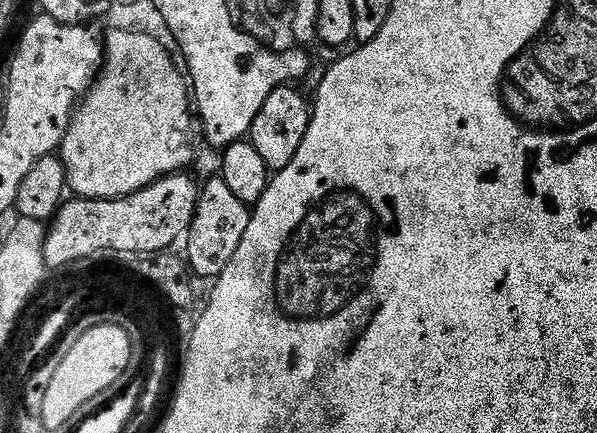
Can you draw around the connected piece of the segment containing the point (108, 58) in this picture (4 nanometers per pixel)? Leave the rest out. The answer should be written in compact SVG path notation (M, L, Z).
M115 28L105 36L101 71L71 117L61 149L66 187L71 192L75 191L72 193L76 197L116 200L122 196L132 196L162 176L173 176L190 169L187 167L195 156L195 132L191 129L193 100L189 95L188 77L181 71L176 57L172 56L157 37L147 32Z

